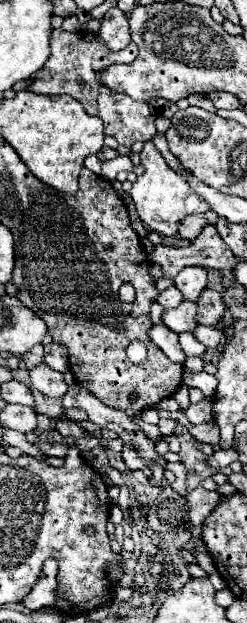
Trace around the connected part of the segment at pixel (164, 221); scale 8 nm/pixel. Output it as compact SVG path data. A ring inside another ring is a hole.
M145 142L139 156L141 156L141 166L145 168L145 172L141 176L137 176L137 180L133 182L131 198L135 202L139 218L149 226L151 232L157 232L161 236L175 236L177 226L181 224L181 220L185 216L201 214L201 212L209 210L207 202L203 198L199 198L197 194L193 194L189 184L167 166L165 158L159 154L159 150L153 146L153 142Z

